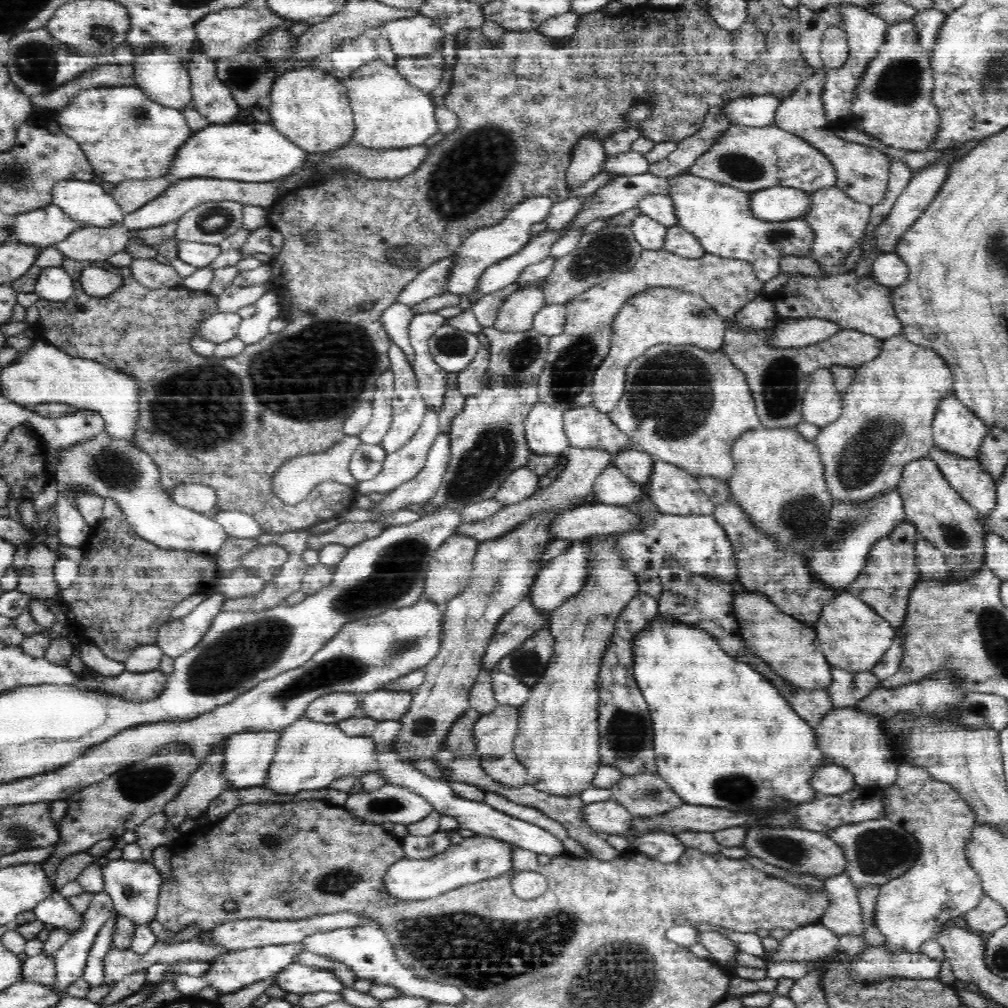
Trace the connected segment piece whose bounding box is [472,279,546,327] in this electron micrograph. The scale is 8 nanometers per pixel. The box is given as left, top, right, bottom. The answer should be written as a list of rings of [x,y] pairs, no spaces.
[[[546,279],[539,280],[533,284],[524,284],[523,286],[512,283],[497,292],[488,294],[482,299],[479,299],[472,305],[472,313],[474,313],[478,324],[483,327],[494,327],[496,317],[498,317],[504,300],[508,300],[510,294],[514,294],[514,292],[518,292],[518,290],[522,290],[522,288],[528,288],[528,286],[541,286],[541,288],[544,288],[544,286],[546,286]]]

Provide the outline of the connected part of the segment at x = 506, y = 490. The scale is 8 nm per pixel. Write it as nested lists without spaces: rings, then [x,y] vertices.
[[[527,466],[517,468],[500,485],[494,498],[503,505],[519,503],[538,491],[538,482],[540,482],[540,476],[531,468]]]

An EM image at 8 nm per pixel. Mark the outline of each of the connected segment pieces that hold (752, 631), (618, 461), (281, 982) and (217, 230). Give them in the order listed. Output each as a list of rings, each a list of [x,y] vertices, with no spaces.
[[[735,593],[732,598],[734,615],[745,645],[757,657],[770,665],[780,676],[786,677],[794,685],[806,689],[826,689],[831,683],[829,664],[820,648],[817,634],[813,627],[788,616],[766,593]]]
[[[624,450],[613,455],[613,465],[641,485],[648,482],[653,462],[654,458],[650,454],[640,450]]]
[[[298,962],[285,965],[273,977],[274,984],[288,993],[304,995],[312,992],[342,992],[346,986],[328,970]]]
[[[216,200],[196,205],[177,220],[175,239],[218,244],[242,227],[242,201]]]

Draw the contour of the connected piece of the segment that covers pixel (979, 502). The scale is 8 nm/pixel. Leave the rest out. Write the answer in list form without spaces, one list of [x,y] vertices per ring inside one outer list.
[[[932,445],[928,457],[936,461],[944,478],[959,496],[980,511],[982,516],[993,511],[996,504],[996,484],[982,470],[980,461],[976,458],[966,459],[954,454],[944,454],[944,451],[937,450],[936,445]]]

